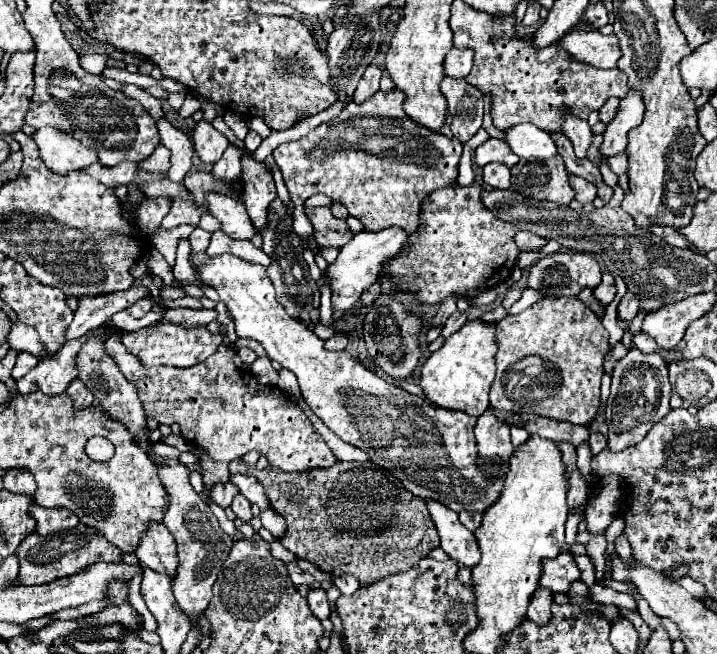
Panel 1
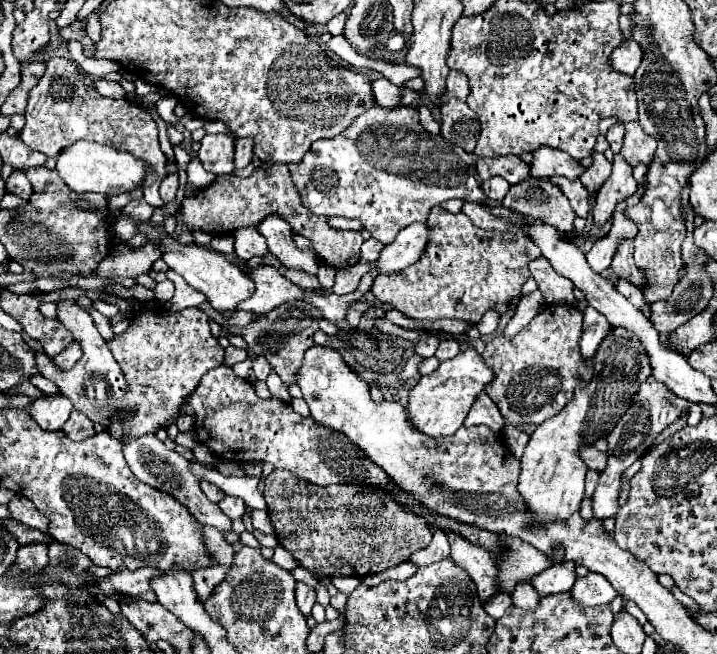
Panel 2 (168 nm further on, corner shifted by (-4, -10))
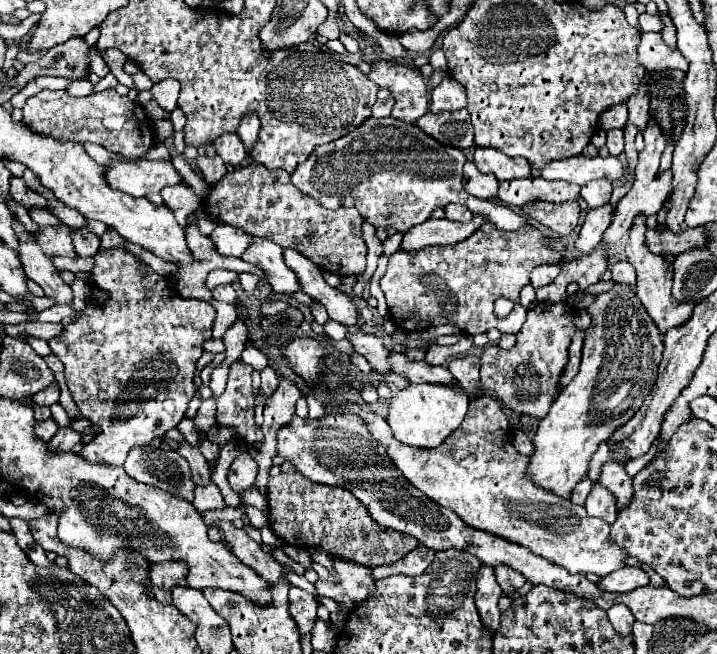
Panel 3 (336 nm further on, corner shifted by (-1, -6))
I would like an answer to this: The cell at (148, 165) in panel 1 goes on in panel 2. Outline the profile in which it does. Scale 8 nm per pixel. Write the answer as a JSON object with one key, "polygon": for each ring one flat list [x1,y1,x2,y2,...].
{"polygon":[[168,174,162,184,160,184,160,196,164,202,170,202,176,198,176,190,178,190,178,174]]}

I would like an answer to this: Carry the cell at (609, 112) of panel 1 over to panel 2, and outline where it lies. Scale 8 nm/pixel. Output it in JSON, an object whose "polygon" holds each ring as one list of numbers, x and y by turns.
{"polygon":[[614,124,614,126,610,126,610,130,606,132,606,140,610,142,610,148,612,148,612,152,616,154,616,152,620,152,620,148,622,148,622,138,624,138,624,124]]}

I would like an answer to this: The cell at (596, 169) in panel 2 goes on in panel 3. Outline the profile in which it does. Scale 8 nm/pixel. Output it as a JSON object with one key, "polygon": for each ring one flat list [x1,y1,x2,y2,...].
{"polygon":[[593,180,581,188,581,196,589,204,589,208,597,208,609,202,613,184,609,180]]}

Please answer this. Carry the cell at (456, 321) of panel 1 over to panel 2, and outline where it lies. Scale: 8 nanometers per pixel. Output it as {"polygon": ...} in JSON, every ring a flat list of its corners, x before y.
{"polygon":[[446,338,446,340,440,342,440,346,438,346,438,350,436,350,436,358,438,358,440,362,442,362,442,360,450,360,450,358,454,358,458,352,460,352,458,340]]}

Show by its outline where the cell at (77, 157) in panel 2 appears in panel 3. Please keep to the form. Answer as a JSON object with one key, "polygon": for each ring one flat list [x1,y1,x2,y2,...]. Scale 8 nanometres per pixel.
{"polygon":[[113,160,107,172,107,182,115,190,121,190,129,196,143,198,147,194,159,192,165,186,177,186,183,182,183,176,175,170,171,160,135,160,135,162,117,162]]}

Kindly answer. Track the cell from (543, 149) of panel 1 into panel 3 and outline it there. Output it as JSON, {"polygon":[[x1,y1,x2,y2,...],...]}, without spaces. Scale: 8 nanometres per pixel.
{"polygon":[[583,154,567,158,567,160,555,160,549,162,543,170,541,176,545,180,565,180,573,182,579,186,585,186,587,182,595,178,605,178,611,182,619,182,625,176,625,164,619,158,607,156,607,158,587,158]]}

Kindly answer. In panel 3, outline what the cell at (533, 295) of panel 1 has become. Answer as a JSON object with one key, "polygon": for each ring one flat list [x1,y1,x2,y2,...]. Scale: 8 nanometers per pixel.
{"polygon":[[465,354,459,358,453,358,447,364,447,370,457,378,457,382,469,392,477,392,481,388,479,382,479,356,475,354]]}

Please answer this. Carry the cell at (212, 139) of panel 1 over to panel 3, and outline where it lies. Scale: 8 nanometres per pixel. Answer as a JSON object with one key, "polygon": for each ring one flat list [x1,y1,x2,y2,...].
{"polygon":[[235,132,233,134,223,134,221,138,217,138,213,142,213,148,225,162,229,162,233,166,239,166,243,160,247,160,249,152,251,152,251,150,245,150,243,142,239,140,239,136]]}

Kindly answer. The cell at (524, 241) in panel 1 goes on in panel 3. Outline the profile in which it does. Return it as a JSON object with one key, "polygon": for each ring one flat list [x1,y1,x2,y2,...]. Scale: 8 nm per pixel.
{"polygon":[[555,264,537,266,537,268,531,272,531,286,537,290,537,288,541,288,541,286,551,284,551,282,557,278,559,270,561,270,561,268,559,268,559,266,555,266]]}

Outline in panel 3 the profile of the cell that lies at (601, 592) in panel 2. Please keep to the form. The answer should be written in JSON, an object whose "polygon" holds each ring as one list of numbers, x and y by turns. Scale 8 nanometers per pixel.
{"polygon":[[623,566,621,570,615,570,613,574,607,574,599,580,599,588,607,592,631,592,635,588,649,586,651,578,645,570,637,566]]}

